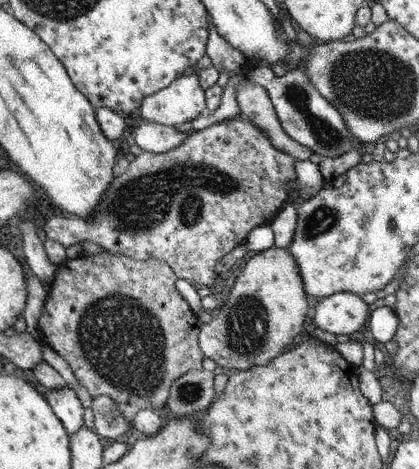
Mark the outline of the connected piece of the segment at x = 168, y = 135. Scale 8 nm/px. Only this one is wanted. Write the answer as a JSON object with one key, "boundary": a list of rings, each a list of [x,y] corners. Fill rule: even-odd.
{"boundary":[[[143,121],[140,126],[133,125],[131,133],[136,146],[151,153],[170,152],[192,134],[192,132],[180,132],[174,126],[149,121]]]}

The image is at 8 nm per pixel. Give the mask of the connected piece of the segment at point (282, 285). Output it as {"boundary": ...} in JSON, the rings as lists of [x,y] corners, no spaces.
{"boundary":[[[278,246],[256,253],[246,266],[241,268],[233,287],[227,290],[225,303],[220,304],[212,316],[212,320],[201,325],[199,345],[206,358],[211,358],[218,367],[224,370],[248,370],[252,366],[268,364],[274,356],[288,351],[288,346],[296,336],[302,332],[302,326],[308,316],[308,300],[306,290],[302,290],[303,277],[300,276],[300,266],[292,258],[292,254],[286,248]]]}

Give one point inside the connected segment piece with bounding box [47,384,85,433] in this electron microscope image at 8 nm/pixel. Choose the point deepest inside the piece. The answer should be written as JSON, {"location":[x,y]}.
{"location":[66,404]}

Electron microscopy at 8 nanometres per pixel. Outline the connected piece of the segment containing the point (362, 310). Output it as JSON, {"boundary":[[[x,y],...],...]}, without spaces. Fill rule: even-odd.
{"boundary":[[[342,291],[318,300],[313,310],[312,324],[324,332],[354,334],[368,318],[368,306],[360,295]]]}

